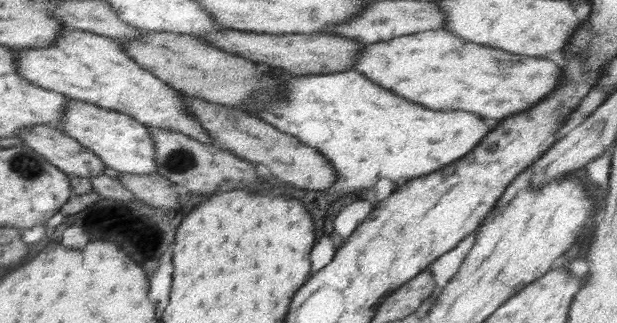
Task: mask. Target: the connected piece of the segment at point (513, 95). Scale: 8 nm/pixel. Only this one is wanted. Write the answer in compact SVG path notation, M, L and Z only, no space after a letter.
M445 29L415 33L405 37L395 37L390 41L368 44L353 68L366 75L379 86L411 98L411 102L423 102L431 110L464 111L483 114L483 118L492 122L515 114L526 113L531 106L545 98L562 80L561 67L544 57L528 57L520 54L489 48L479 43L469 42L465 38L451 34Z

